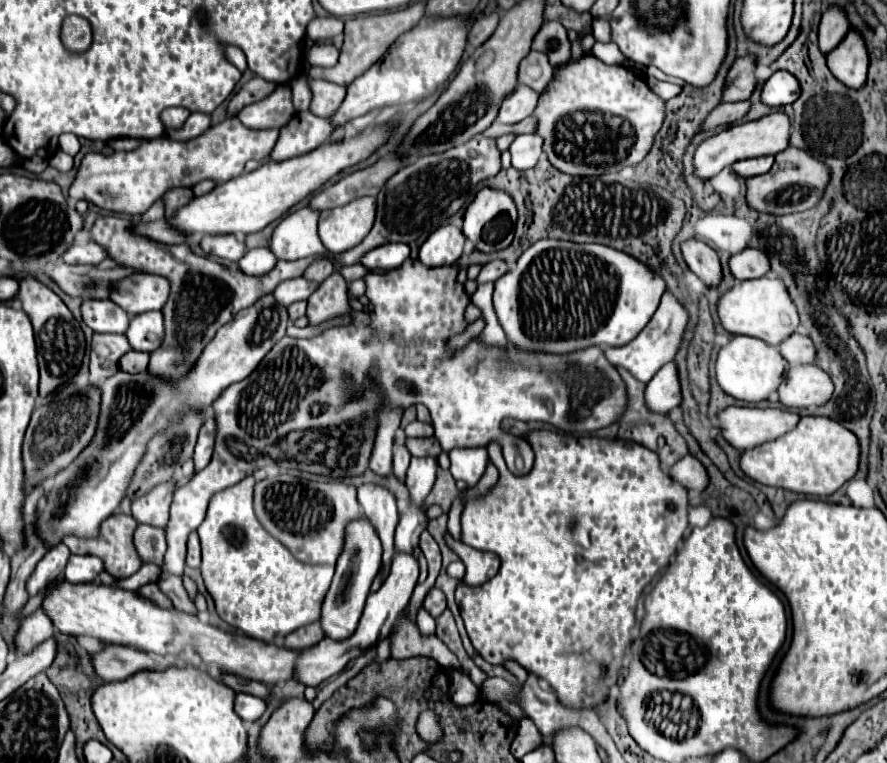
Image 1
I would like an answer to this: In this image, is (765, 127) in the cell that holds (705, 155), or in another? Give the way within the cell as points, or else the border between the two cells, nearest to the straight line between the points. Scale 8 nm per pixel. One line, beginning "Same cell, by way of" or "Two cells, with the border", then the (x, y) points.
Same cell, by way of (731, 142)

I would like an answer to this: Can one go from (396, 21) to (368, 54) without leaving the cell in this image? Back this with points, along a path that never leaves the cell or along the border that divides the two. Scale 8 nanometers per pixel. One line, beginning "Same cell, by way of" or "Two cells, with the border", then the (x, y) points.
Same cell, by way of (382, 39)

